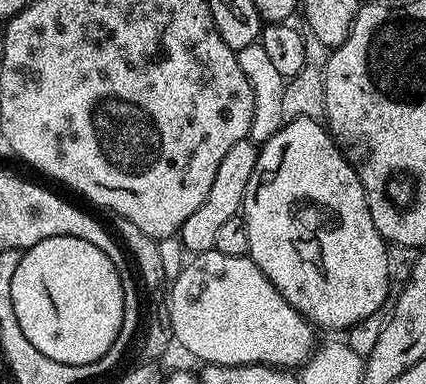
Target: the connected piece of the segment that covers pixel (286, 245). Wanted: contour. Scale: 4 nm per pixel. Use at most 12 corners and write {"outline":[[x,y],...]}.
{"outline":[[319,120],[261,144],[249,255],[316,329],[387,300],[389,245]]}

